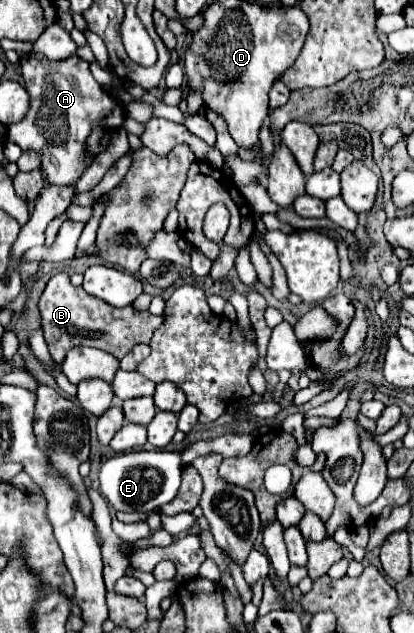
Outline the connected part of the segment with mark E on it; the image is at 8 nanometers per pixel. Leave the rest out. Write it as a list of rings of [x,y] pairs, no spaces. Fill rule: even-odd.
[[[127,451],[109,457],[101,471],[101,493],[115,511],[147,513],[169,503],[181,483],[179,451]]]

